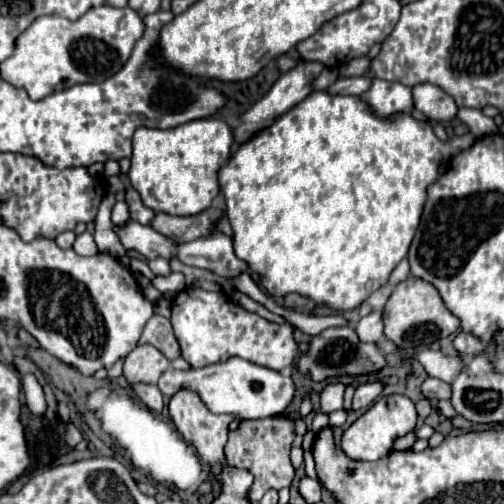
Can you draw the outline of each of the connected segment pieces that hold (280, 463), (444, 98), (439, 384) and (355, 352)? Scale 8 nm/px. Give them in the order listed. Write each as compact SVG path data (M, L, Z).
M273 415L273 417L265 417L265 419L255 419L255 421L241 421L237 429L229 431L229 441L225 445L225 457L227 457L229 465L249 469L255 475L255 483L249 493L249 499L253 503L261 501L261 497L269 489L279 491L279 489L291 485L291 481L295 477L295 469L289 459L293 439L295 439L295 423L293 423L293 419L289 419L285 415Z
M423 83L413 87L413 103L431 121L451 121L457 115L455 101L437 85Z
M427 377L423 381L421 391L427 399L449 399L451 397L451 385L441 379L433 379L433 377Z
M343 325L343 327L329 327L323 333L313 337L313 343L309 345L309 353L301 355L297 359L297 367L303 373L309 373L315 381L323 381L329 383L333 379L339 379L343 375L361 375L361 373L371 373L377 371L385 365L385 355L379 353L377 349L367 349L367 345L363 345L355 331L351 329L351 325Z

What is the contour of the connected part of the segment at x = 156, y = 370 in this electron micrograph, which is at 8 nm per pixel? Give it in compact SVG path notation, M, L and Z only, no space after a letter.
M139 345L127 357L123 365L123 375L129 385L149 383L155 385L163 371L171 367L169 359L165 359L153 345Z

